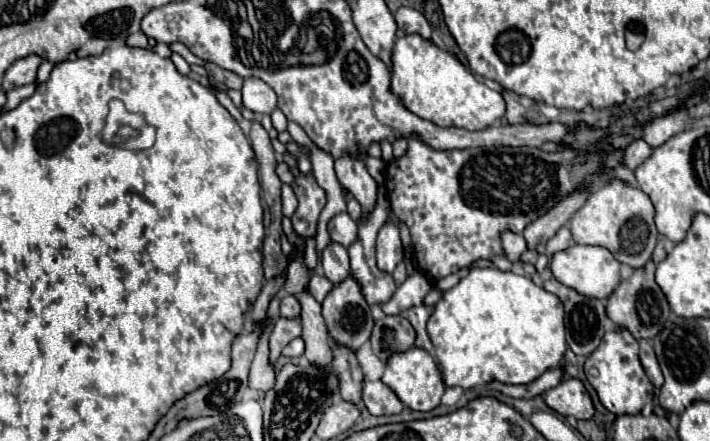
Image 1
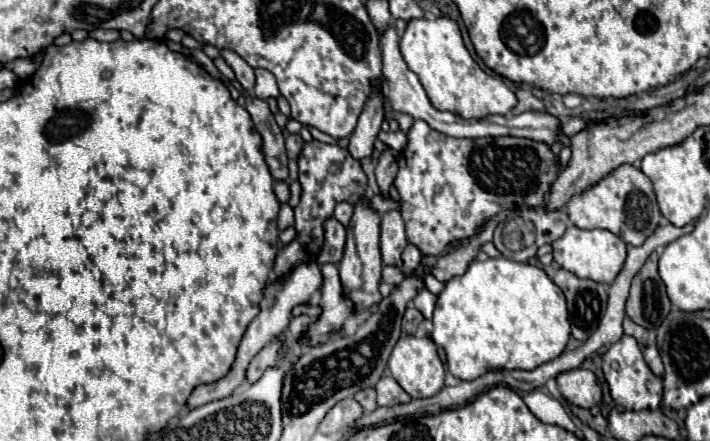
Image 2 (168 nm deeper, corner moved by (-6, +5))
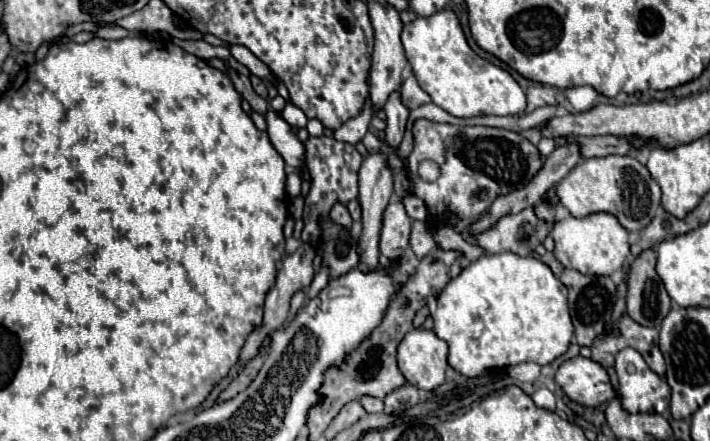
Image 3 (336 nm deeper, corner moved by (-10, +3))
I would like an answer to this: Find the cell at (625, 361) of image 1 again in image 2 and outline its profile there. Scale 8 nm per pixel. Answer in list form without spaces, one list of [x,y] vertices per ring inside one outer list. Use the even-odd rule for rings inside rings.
[[[622,336],[602,356],[602,372],[610,386],[610,394],[616,404],[630,410],[655,410],[660,407],[663,397],[662,378],[654,376],[642,358],[642,350],[632,336]]]

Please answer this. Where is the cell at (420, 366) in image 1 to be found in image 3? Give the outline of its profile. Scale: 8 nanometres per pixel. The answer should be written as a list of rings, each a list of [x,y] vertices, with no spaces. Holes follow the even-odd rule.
[[[414,328],[398,346],[398,368],[408,384],[420,390],[434,390],[444,382],[448,344],[432,330]]]

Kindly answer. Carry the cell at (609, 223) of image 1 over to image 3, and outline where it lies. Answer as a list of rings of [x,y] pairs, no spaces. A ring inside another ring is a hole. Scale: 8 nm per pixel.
[[[618,154],[586,158],[582,164],[574,166],[568,176],[556,184],[556,196],[576,218],[584,218],[594,212],[608,212],[614,214],[628,232],[644,230],[660,206],[660,186],[654,182],[648,168],[632,156]]]

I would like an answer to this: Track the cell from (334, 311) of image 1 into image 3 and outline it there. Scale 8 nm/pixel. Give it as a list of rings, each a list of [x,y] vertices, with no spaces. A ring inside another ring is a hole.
[[[370,152],[364,158],[364,164],[360,168],[360,206],[362,206],[362,250],[366,250],[366,258],[362,258],[364,268],[372,270],[378,266],[378,234],[382,230],[382,214],[390,202],[392,196],[392,184],[394,184],[394,170],[388,166],[388,156],[386,152]]]

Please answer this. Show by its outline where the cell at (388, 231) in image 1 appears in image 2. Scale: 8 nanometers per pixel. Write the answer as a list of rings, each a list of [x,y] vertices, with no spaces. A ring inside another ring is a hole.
[[[390,210],[382,216],[380,222],[380,250],[384,264],[398,264],[404,248],[408,246],[404,220],[398,210]]]

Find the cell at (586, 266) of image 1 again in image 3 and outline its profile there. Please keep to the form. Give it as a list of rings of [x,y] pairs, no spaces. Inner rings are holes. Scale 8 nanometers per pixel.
[[[594,212],[586,218],[574,218],[568,216],[564,220],[558,220],[550,232],[554,238],[554,256],[564,268],[576,268],[582,274],[598,274],[598,276],[610,276],[618,268],[624,266],[628,254],[630,254],[630,242],[628,242],[628,230],[608,212]]]

